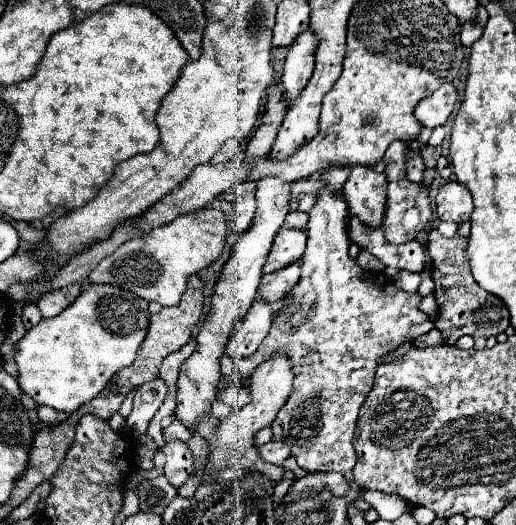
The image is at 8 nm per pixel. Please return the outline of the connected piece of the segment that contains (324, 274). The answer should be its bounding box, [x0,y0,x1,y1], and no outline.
[236,188,434,472]

